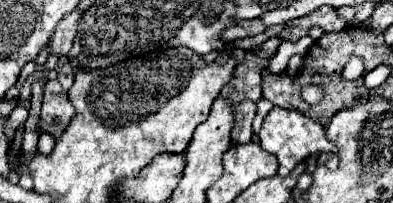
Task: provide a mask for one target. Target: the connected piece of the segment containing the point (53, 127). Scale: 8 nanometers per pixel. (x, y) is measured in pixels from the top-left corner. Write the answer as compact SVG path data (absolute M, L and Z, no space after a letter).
M49 80L43 92L41 116L39 116L39 134L51 134L55 140L69 126L75 116L75 108L67 98L67 92L57 80Z

